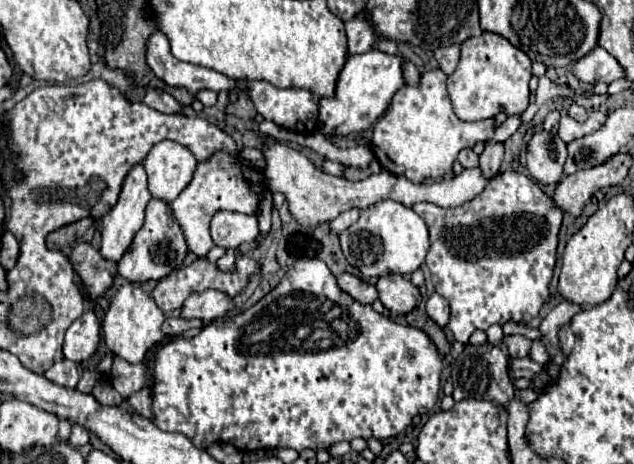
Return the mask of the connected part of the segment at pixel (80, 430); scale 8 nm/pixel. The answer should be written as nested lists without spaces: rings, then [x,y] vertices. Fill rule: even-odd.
[[[72,425],[72,435],[70,435],[68,443],[74,445],[74,447],[82,447],[88,441],[90,441],[90,433],[82,425]]]

